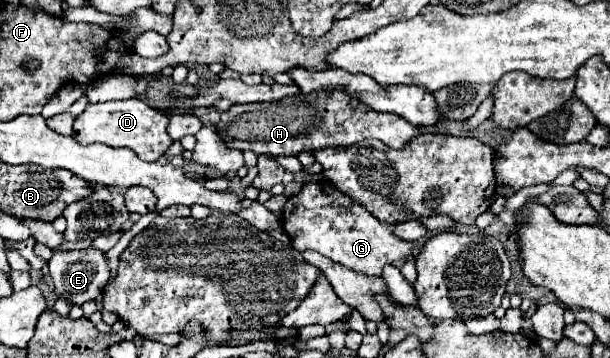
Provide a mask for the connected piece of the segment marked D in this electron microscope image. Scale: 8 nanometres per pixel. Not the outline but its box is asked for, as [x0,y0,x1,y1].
[73,99,173,161]

